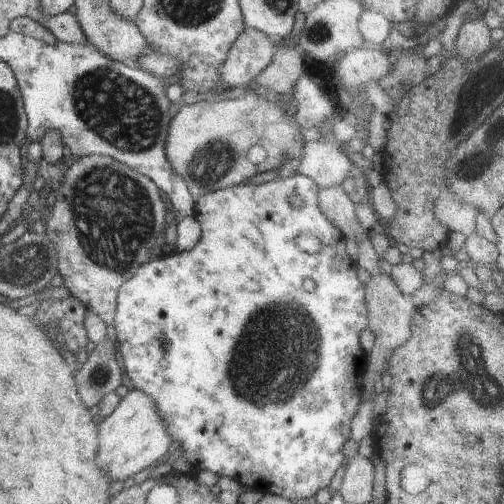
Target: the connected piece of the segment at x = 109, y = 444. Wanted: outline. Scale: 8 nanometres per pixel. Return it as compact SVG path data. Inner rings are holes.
M136 388L120 399L118 406L100 422L98 430L96 462L102 466L110 483L124 481L144 468L155 466L173 441L153 400Z

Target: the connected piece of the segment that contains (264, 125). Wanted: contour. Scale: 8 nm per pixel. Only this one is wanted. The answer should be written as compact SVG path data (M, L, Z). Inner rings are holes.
M246 92L239 98L221 100L203 100L193 104L184 104L170 119L165 142L165 153L171 170L185 180L190 194L197 199L210 191L241 185L252 176L261 172L278 170L281 166L303 155L304 143L300 136L300 128L286 113L286 106L278 106L268 102L266 93Z

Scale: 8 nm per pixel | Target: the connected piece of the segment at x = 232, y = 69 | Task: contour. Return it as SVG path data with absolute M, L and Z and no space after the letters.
M243 30L229 50L219 77L226 88L247 86L271 63L274 53L272 40L267 35L260 31L248 34Z

